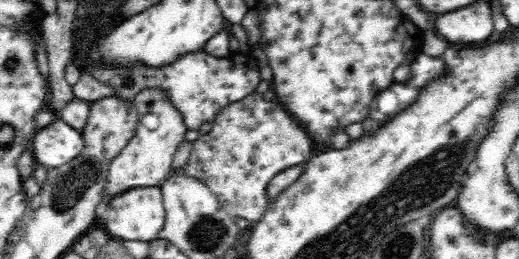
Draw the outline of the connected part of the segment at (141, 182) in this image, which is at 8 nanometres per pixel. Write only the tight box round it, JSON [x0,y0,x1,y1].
[97,89,188,211]

